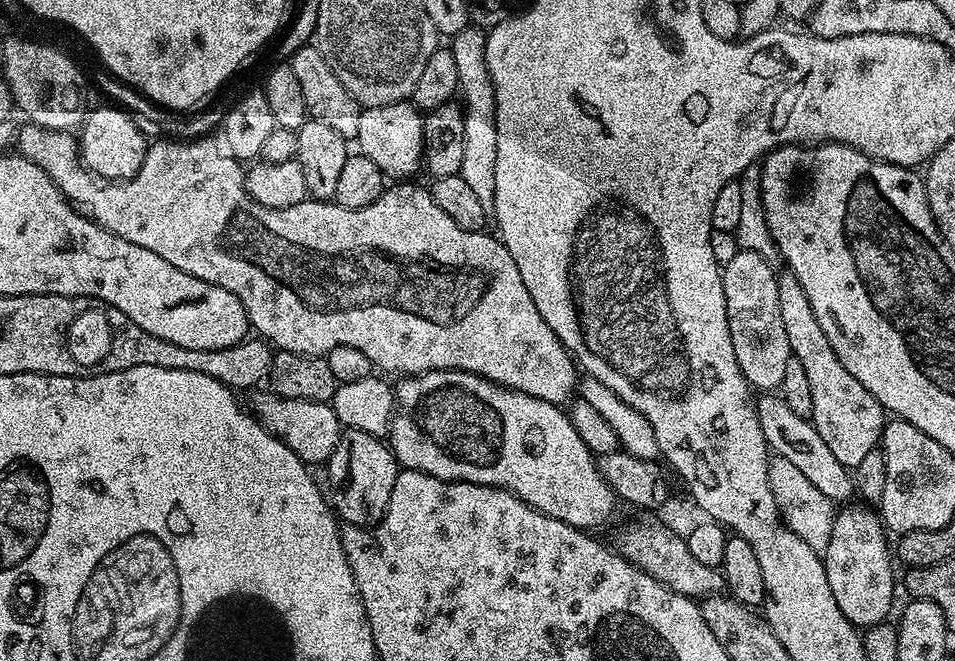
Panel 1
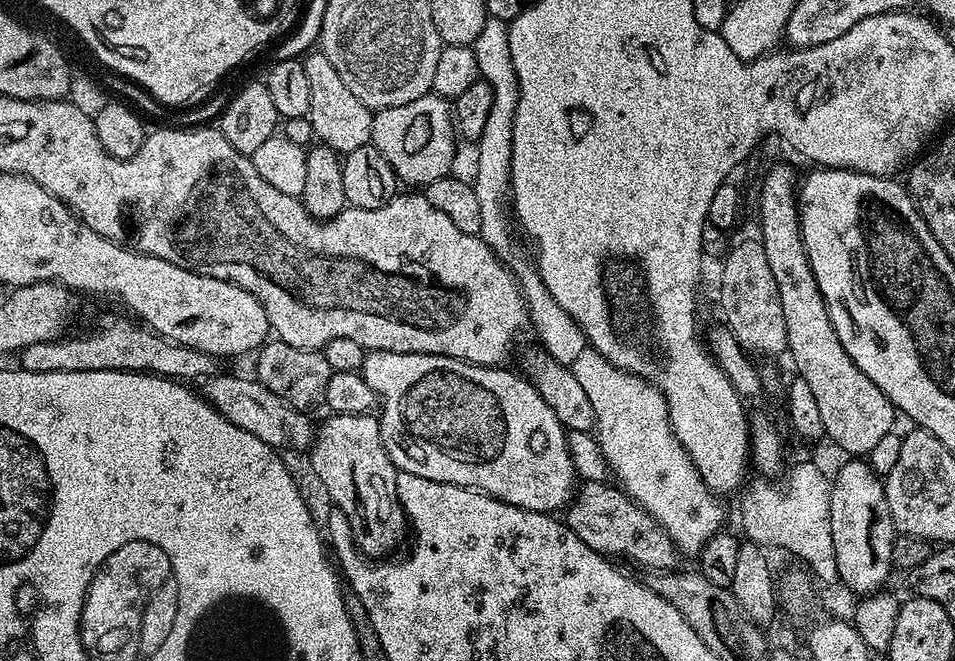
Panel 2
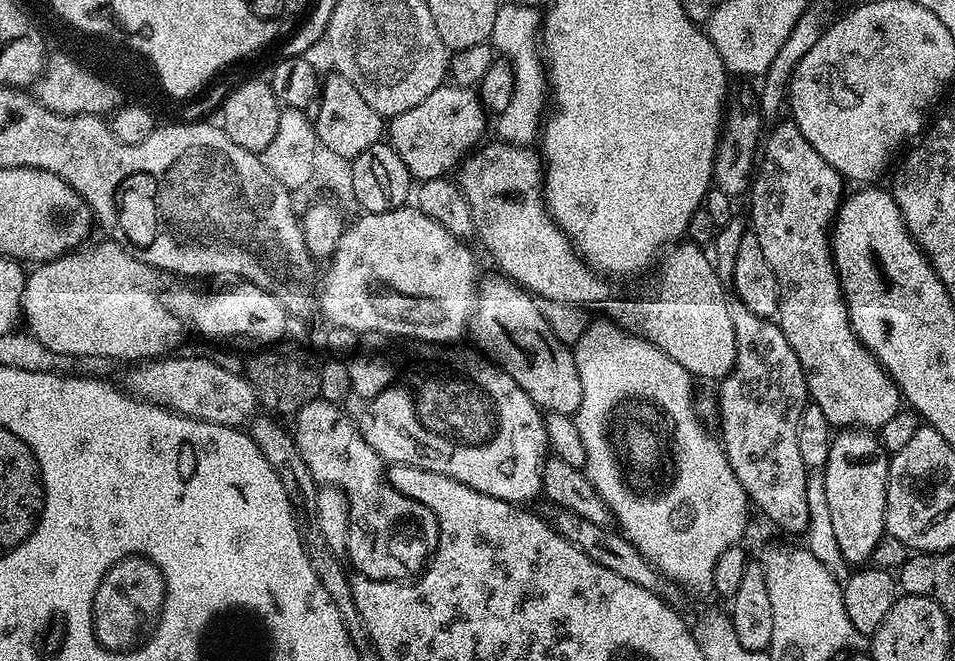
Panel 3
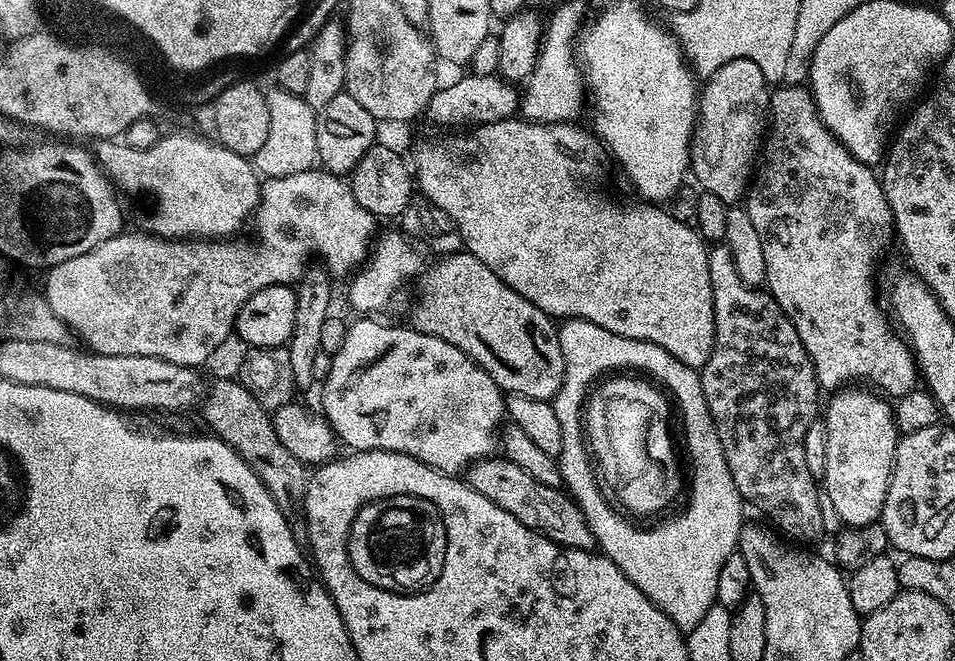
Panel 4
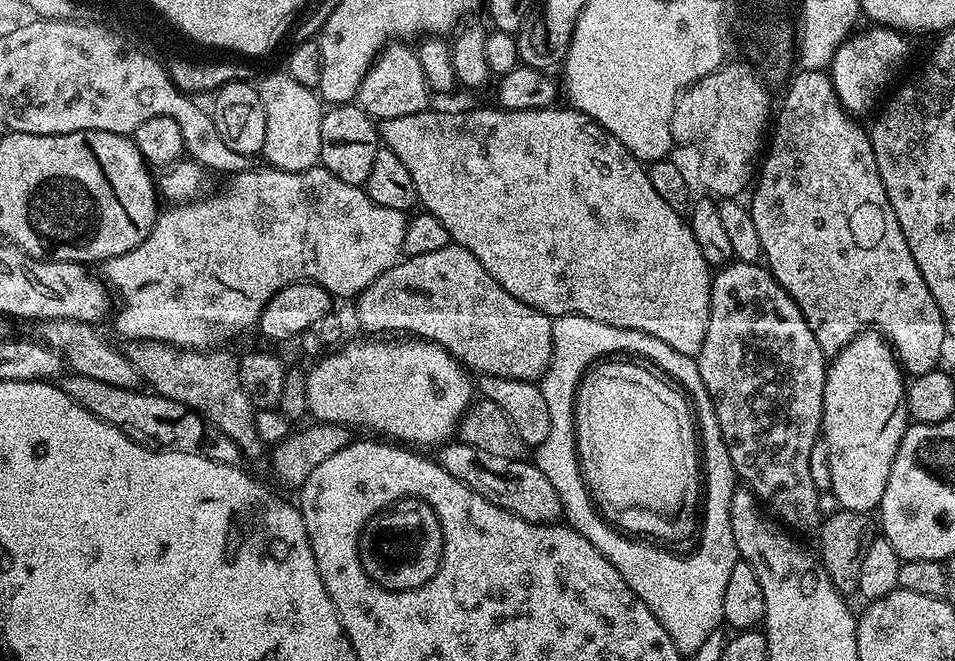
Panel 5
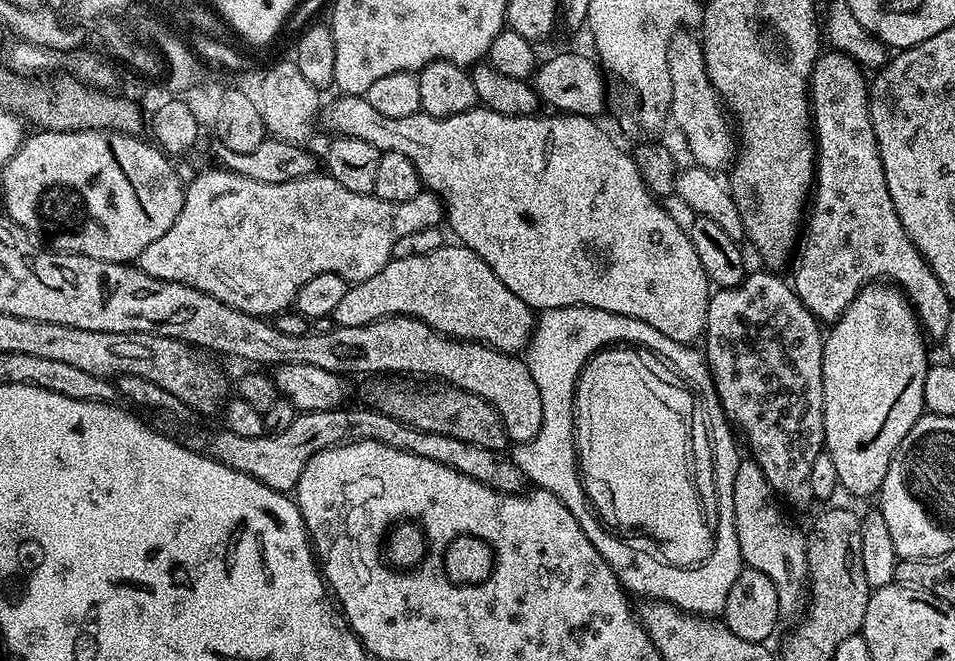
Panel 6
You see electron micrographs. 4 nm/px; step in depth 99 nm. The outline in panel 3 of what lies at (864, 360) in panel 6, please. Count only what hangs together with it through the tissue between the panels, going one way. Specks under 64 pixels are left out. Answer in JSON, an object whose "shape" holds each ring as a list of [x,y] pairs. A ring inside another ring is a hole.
{"shape":[[[846,428],[837,431],[832,438],[830,458],[822,469],[826,486],[826,502],[830,505],[830,518],[834,521],[834,535],[838,537],[838,550],[842,550],[845,560],[852,566],[864,566],[871,561],[878,542],[886,535],[886,494],[890,487],[888,462],[890,456],[885,452],[879,435],[866,428]]]}

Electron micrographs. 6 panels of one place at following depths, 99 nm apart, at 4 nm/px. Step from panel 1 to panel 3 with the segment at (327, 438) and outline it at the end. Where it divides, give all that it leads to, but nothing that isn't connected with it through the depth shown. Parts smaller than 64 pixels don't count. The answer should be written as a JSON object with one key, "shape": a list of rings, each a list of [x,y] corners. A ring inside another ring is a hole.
{"shape":[[[172,354],[167,358],[158,358],[149,362],[141,363],[139,366],[132,366],[128,373],[124,376],[123,387],[127,389],[131,395],[135,396],[137,400],[147,400],[150,404],[157,404],[160,408],[168,408],[171,412],[176,412],[179,416],[189,416],[195,420],[202,422],[210,422],[211,424],[221,424],[222,426],[230,426],[231,428],[240,428],[247,425],[249,421],[257,415],[258,401],[256,399],[256,392],[252,389],[252,384],[249,382],[247,375],[236,372],[231,372],[228,368],[223,368],[216,360],[207,360],[204,356],[176,356],[180,354]]]}

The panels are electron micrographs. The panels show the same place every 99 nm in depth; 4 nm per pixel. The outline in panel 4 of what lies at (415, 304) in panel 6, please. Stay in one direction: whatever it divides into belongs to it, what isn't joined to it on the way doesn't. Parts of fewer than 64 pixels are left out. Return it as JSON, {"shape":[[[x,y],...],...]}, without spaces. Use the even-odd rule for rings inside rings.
{"shape":[[[467,250],[458,251],[453,256],[440,256],[437,261],[432,269],[429,267],[419,277],[420,297],[412,308],[411,327],[442,338],[450,342],[450,346],[458,346],[458,350],[482,366],[482,370],[486,370],[486,374],[490,374],[490,378],[494,378],[494,382],[505,393],[555,401],[564,381],[564,359],[560,333],[553,317],[538,310],[538,306],[526,302],[522,294],[510,290],[510,286],[506,286],[506,282],[502,282],[502,278],[498,278],[490,266],[478,262],[478,258],[474,258]]]}

